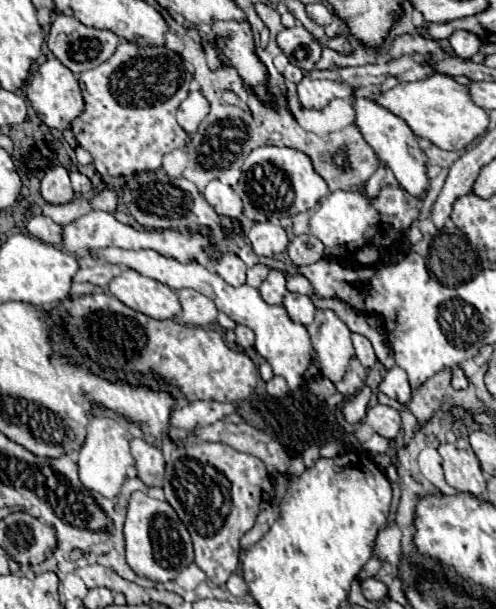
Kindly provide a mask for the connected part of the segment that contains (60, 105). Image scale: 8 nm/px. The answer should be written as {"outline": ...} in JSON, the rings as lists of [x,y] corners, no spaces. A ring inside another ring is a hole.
{"outline":[[[48,58],[44,64],[38,66],[38,70],[32,74],[32,80],[28,82],[26,96],[32,104],[32,108],[36,110],[38,118],[56,130],[70,128],[70,122],[76,116],[80,116],[80,112],[84,108],[84,100],[82,100],[76,76],[56,58]]]}

